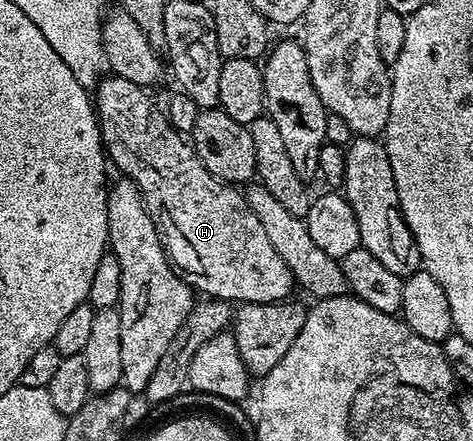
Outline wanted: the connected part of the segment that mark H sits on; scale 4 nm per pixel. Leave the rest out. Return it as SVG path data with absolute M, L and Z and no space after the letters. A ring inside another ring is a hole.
M106 74L96 85L92 103L98 113L98 129L109 163L113 167L115 164L125 179L136 182L171 264L195 293L215 300L238 304L277 304L287 299L290 291L296 288L294 275L288 270L284 258L276 254L276 246L272 246L256 214L252 214L245 195L225 180L217 180L208 174L194 153L193 143L170 125L165 111L154 105L150 94L147 89L139 88L136 82L128 82L128 78Z

